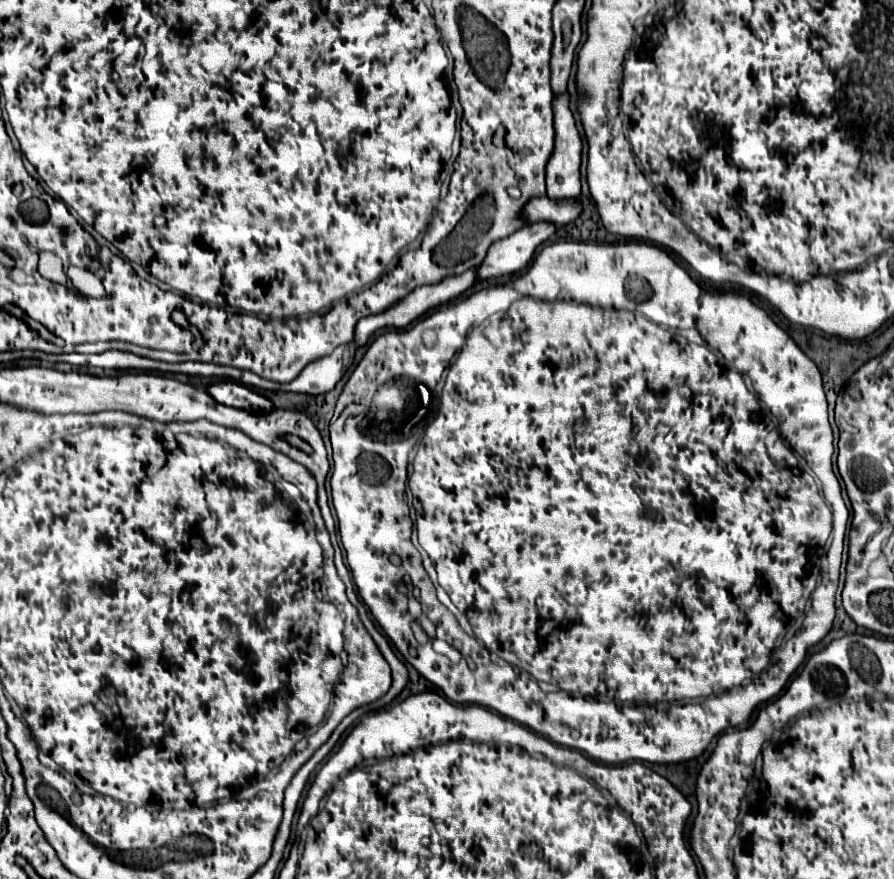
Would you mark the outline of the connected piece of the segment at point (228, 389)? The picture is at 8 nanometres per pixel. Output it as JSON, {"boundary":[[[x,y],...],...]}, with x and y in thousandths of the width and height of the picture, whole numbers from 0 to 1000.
{"boundary":[[[261,433],[238,436],[232,440],[232,447],[249,461],[283,468],[283,470],[296,470],[296,468],[305,465],[305,461],[296,452],[292,452],[292,449],[283,447],[279,440],[274,440],[270,436],[261,436]]]}

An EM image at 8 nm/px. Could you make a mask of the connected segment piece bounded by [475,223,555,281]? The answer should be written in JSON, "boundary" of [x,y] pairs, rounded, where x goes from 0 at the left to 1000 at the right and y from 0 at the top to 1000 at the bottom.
{"boundary":[[[594,254],[594,256],[585,256],[569,270],[558,272],[547,281],[540,299],[531,304],[534,317],[536,320],[551,317],[587,306],[598,283],[607,274],[612,274],[619,265],[621,265],[619,254]]]}

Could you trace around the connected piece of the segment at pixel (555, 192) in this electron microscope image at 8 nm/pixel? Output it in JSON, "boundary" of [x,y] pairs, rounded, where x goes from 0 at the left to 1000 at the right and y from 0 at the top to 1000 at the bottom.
{"boundary":[[[625,108],[619,113],[621,126],[621,170],[612,185],[612,224],[614,226],[645,226],[650,222],[648,208],[648,188],[650,188],[650,156],[643,144],[641,129],[636,126],[636,108]]]}

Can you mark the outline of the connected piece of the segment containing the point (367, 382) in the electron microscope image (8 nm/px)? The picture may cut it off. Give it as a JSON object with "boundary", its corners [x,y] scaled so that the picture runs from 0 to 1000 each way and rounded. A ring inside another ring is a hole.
{"boundary":[[[625,274],[625,276],[619,276],[619,279],[614,279],[614,281],[610,281],[610,283],[607,283],[607,286],[605,286],[605,290],[601,290],[601,292],[598,292],[598,297],[596,297],[596,301],[594,301],[594,304],[592,304],[592,306],[589,306],[589,308],[587,308],[587,311],[583,311],[583,313],[579,313],[579,315],[577,315],[577,316],[576,316],[576,317],[573,317],[573,319],[572,319],[572,320],[568,320],[568,321],[567,321],[567,322],[565,322],[565,323],[560,323],[560,324],[555,324],[555,325],[548,325],[548,327],[545,327],[545,328],[541,328],[541,329],[538,329],[538,331],[536,331],[536,333],[529,333],[529,336],[527,336],[527,338],[522,338],[522,340],[518,340],[518,342],[513,342],[513,340],[511,340],[511,342],[504,342],[504,345],[500,345],[500,347],[493,347],[493,349],[491,349],[491,354],[487,354],[487,356],[482,356],[482,358],[478,358],[478,361],[475,361],[475,363],[471,363],[471,365],[466,365],[466,367],[464,367],[464,370],[462,370],[462,372],[460,372],[460,374],[455,374],[455,377],[444,377],[444,379],[431,379],[431,381],[426,381],[426,383],[422,383],[422,386],[419,386],[419,388],[417,388],[417,390],[415,390],[415,395],[413,395],[413,397],[411,397],[411,402],[408,402],[408,404],[406,404],[406,408],[404,408],[404,413],[402,413],[402,415],[399,415],[399,418],[397,418],[397,422],[395,422],[395,424],[393,424],[393,429],[390,429],[390,433],[388,433],[388,438],[386,438],[386,443],[384,443],[384,447],[381,447],[381,452],[379,452],[379,456],[377,456],[377,463],[375,463],[375,472],[372,472],[372,479],[370,479],[370,506],[372,506],[372,527],[375,527],[375,536],[372,536],[372,540],[370,540],[370,563],[372,563],[372,575],[375,575],[375,581],[377,581],[377,590],[379,590],[379,606],[381,606],[381,618],[384,618],[384,622],[386,622],[386,627],[388,627],[388,641],[390,641],[390,645],[393,645],[393,652],[395,652],[395,661],[397,661],[397,666],[399,666],[399,670],[402,670],[402,677],[404,677],[404,681],[406,681],[406,684],[408,684],[408,688],[411,688],[411,691],[413,691],[413,693],[415,693],[415,697],[417,697],[417,702],[419,702],[419,704],[422,704],[422,709],[424,709],[424,711],[426,711],[426,716],[428,716],[428,718],[431,718],[431,722],[433,722],[433,725],[435,725],[435,727],[437,727],[437,729],[440,729],[440,734],[442,734],[442,736],[444,736],[444,741],[446,741],[446,743],[449,743],[449,745],[451,745],[451,747],[453,747],[453,750],[455,750],[455,752],[457,752],[457,754],[460,754],[460,757],[462,757],[462,759],[464,759],[464,761],[466,761],[466,763],[469,763],[469,766],[471,766],[471,768],[473,768],[473,770],[475,770],[475,772],[478,772],[478,775],[482,775],[482,777],[484,777],[484,779],[489,779],[489,782],[491,782],[491,784],[493,784],[493,786],[498,786],[498,791],[500,791],[500,795],[502,795],[502,797],[507,797],[507,800],[522,800],[522,802],[540,802],[540,804],[545,804],[545,807],[549,807],[549,809],[558,809],[558,811],[560,811],[560,813],[563,813],[563,816],[567,816],[567,818],[574,818],[574,820],[578,820],[578,823],[583,823],[583,825],[587,825],[587,827],[592,827],[592,829],[596,829],[596,832],[598,832],[598,834],[603,834],[603,836],[610,836],[610,838],[614,838],[614,841],[616,841],[616,843],[621,843],[621,845],[625,845],[625,848],[630,848],[630,850],[639,850],[639,852],[645,852],[645,854],[652,854],[652,857],[657,857],[657,859],[659,859],[659,861],[663,861],[663,863],[668,863],[668,866],[677,866],[677,868],[681,868],[681,870],[688,870],[688,868],[701,868],[701,866],[726,866],[726,868],[760,868],[760,866],[771,866],[771,863],[777,863],[777,861],[782,861],[782,859],[786,859],[786,854],[789,854],[789,852],[791,852],[791,850],[793,850],[793,848],[795,848],[795,843],[798,843],[798,841],[800,841],[800,838],[802,838],[802,836],[806,836],[806,834],[809,834],[809,832],[811,832],[811,829],[813,829],[813,827],[829,827],[829,825],[833,825],[833,823],[836,823],[836,820],[838,820],[838,813],[840,813],[840,809],[842,809],[842,807],[845,807],[845,804],[847,804],[847,802],[851,802],[851,800],[853,800],[853,797],[860,797],[860,795],[862,795],[862,793],[867,793],[867,791],[869,791],[869,788],[871,788],[871,786],[874,786],[874,784],[876,784],[876,782],[878,782],[878,777],[880,777],[880,772],[883,772],[883,770],[885,770],[885,768],[887,768],[887,766],[889,766],[889,763],[891,763],[891,761],[894,761],[894,757],[896,757],[896,754],[898,754],[898,752],[900,752],[900,745],[903,745],[903,741],[905,741],[905,738],[907,738],[907,736],[912,736],[912,734],[914,734],[914,732],[916,732],[916,729],[918,729],[918,727],[921,727],[921,725],[923,725],[923,722],[925,722],[925,720],[927,720],[927,718],[930,718],[930,711],[932,711],[932,704],[934,704],[934,672],[936,672],[936,668],[937,668],[937,663],[938,663],[938,655],[940,655],[940,645],[941,645],[941,639],[942,639],[942,628],[943,628],[943,618],[944,618],[944,610],[945,610],[945,605],[946,605],[946,602],[947,602],[947,594],[949,594],[949,590],[950,590],[950,581],[949,581],[949,579],[947,579],[947,577],[945,577],[945,572],[943,572],[943,565],[941,565],[941,554],[938,554],[938,547],[936,547],[936,543],[934,543],[934,538],[932,538],[932,524],[930,524],[930,520],[932,520],[932,490],[930,490],[930,484],[927,484],[927,472],[925,472],[925,456],[923,456],[923,445],[921,445],[921,436],[918,436],[918,424],[916,424],[916,420],[914,420],[914,415],[912,415],[912,413],[909,413],[909,411],[907,411],[907,408],[905,408],[905,406],[903,406],[903,404],[900,404],[900,402],[898,402],[898,399],[896,399],[896,397],[894,397],[894,395],[891,395],[891,392],[889,392],[889,388],[887,388],[887,386],[885,386],[885,383],[883,383],[883,381],[880,381],[880,379],[878,379],[878,377],[876,377],[876,374],[871,374],[871,372],[869,372],[869,370],[867,370],[867,367],[865,367],[865,363],[862,363],[862,361],[860,361],[860,358],[858,358],[858,355],[857,355],[857,354],[856,354],[856,353],[855,353],[855,352],[852,352],[852,350],[851,350],[851,349],[849,349],[849,348],[848,348],[848,347],[846,347],[846,346],[845,346],[845,345],[843,345],[843,344],[842,344],[842,342],[841,342],[841,341],[840,341],[840,340],[839,340],[839,339],[838,339],[838,338],[837,338],[837,337],[832,337],[832,336],[822,336],[822,333],[821,333],[821,332],[804,332],[804,333],[793,333],[793,331],[786,331],[786,329],[784,329],[784,327],[782,327],[782,324],[780,324],[780,322],[777,322],[777,320],[775,320],[775,317],[773,317],[773,315],[771,315],[771,313],[768,313],[768,311],[766,311],[766,306],[762,306],[762,304],[760,304],[760,301],[757,301],[757,299],[755,299],[755,297],[753,297],[753,295],[751,295],[751,292],[748,292],[748,290],[746,290],[746,288],[744,288],[744,286],[742,286],[742,283],[737,283],[737,281],[734,281],[734,280],[730,280],[730,279],[729,279],[729,278],[724,278],[724,276],[721,276],[721,275],[717,275],[717,276],[714,276],[714,275],[708,275],[708,274],[704,274],[704,275],[700,275],[700,276],[694,276],[694,278],[688,278],[688,276],[681,276],[681,278],[678,278],[678,276],[672,276],[672,278],[671,278],[671,276],[661,276],[661,275],[659,275],[659,276],[657,276],[657,275],[654,275],[654,276],[653,276],[653,275],[643,275],[643,274]],[[577,334],[579,334],[579,337],[581,337],[581,336],[585,336],[585,338],[583,338],[583,340],[581,340],[581,342],[576,342],[576,345],[574,345],[574,347],[572,347],[572,344],[573,344],[573,342],[574,342],[574,341],[573,341],[573,340],[574,340],[574,339],[575,339],[575,337],[577,337]],[[534,363],[535,363],[535,364],[536,364],[536,363],[538,363],[538,364],[539,364],[539,363],[543,363],[543,365],[540,365],[540,367],[538,367],[538,370],[534,370],[534,372],[529,372],[529,367],[531,367],[531,366],[532,366],[532,365],[534,365]],[[771,372],[777,372],[777,374],[780,374],[780,377],[782,377],[782,381],[784,381],[784,383],[786,383],[786,388],[789,388],[789,392],[780,392],[780,390],[773,390],[773,388],[768,388],[768,386],[766,386],[766,383],[764,383],[764,381],[760,381],[760,379],[755,379],[755,377],[760,377],[760,374],[771,374]],[[478,374],[482,374],[482,377],[487,377],[487,379],[491,379],[491,381],[493,381],[493,390],[489,390],[489,395],[478,395],[478,392],[475,392],[475,390],[473,390],[473,377],[478,377]],[[511,399],[513,399],[513,404],[511,404],[511,408],[509,408],[509,413],[507,413],[507,415],[504,415],[504,420],[502,420],[502,427],[500,427],[500,433],[498,433],[498,440],[496,440],[496,449],[493,449],[493,463],[491,463],[491,472],[489,472],[489,477],[487,477],[487,479],[484,479],[484,481],[482,481],[482,484],[480,484],[480,486],[478,486],[478,490],[475,490],[475,495],[473,495],[473,499],[471,499],[471,504],[469,504],[469,511],[466,511],[466,518],[464,518],[464,527],[462,527],[462,534],[464,534],[464,538],[460,538],[460,540],[457,540],[457,554],[460,554],[460,561],[462,561],[462,556],[464,556],[464,579],[466,579],[466,602],[465,602],[465,598],[464,598],[464,597],[462,597],[462,595],[460,595],[460,588],[457,588],[457,577],[455,577],[455,568],[453,568],[453,549],[455,549],[455,529],[457,529],[457,515],[460,515],[460,511],[462,511],[462,506],[464,506],[464,502],[466,502],[466,499],[464,499],[464,497],[451,497],[451,499],[444,499],[444,502],[440,502],[440,495],[437,495],[437,493],[413,493],[413,490],[399,490],[399,488],[388,488],[388,486],[390,486],[390,484],[384,484],[384,486],[372,486],[372,481],[375,481],[375,479],[377,479],[377,477],[379,477],[379,472],[381,472],[381,470],[384,470],[384,468],[386,468],[386,463],[388,463],[388,461],[390,461],[390,458],[404,458],[404,461],[408,461],[408,463],[413,463],[413,461],[415,461],[415,456],[417,456],[417,449],[419,449],[419,445],[422,445],[422,443],[424,443],[424,440],[426,440],[426,438],[428,438],[428,436],[433,436],[433,433],[435,433],[435,431],[442,431],[442,429],[457,429],[457,431],[464,431],[464,433],[469,433],[469,436],[473,436],[473,438],[478,438],[478,440],[480,440],[480,443],[482,443],[482,444],[485,444],[485,443],[487,443],[487,440],[488,440],[488,438],[489,438],[489,437],[490,437],[490,436],[491,436],[491,431],[493,431],[493,424],[496,424],[496,423],[497,423],[497,421],[498,421],[498,420],[499,420],[499,418],[500,418],[500,416],[501,416],[501,415],[502,415],[502,412],[503,412],[503,410],[504,410],[504,407],[506,407],[506,406],[507,406],[507,405],[508,405],[508,403],[509,403],[509,402],[511,402]],[[831,427],[836,427],[836,429],[838,429],[838,431],[840,431],[840,436],[842,436],[842,443],[845,443],[845,447],[847,447],[847,449],[849,449],[849,454],[851,454],[851,456],[853,456],[853,458],[856,458],[856,461],[858,461],[858,463],[860,463],[860,465],[858,465],[858,463],[856,463],[856,461],[853,461],[853,458],[851,458],[851,456],[849,456],[849,454],[847,454],[847,449],[842,449],[842,447],[840,447],[840,445],[838,445],[838,443],[836,443],[836,438],[833,438],[833,433],[831,433]],[[437,629],[444,629],[444,631],[446,631],[446,634],[449,634],[449,638],[451,638],[451,641],[449,641],[449,643],[446,643],[446,645],[444,645],[444,643],[440,643],[440,641],[437,641],[437,638],[435,638],[435,631],[437,631]],[[905,641],[909,641],[909,642],[911,642],[911,643],[912,643],[912,644],[914,644],[914,645],[916,645],[916,646],[917,646],[917,655],[918,655],[918,659],[917,659],[917,661],[916,661],[916,662],[915,662],[915,664],[914,664],[914,668],[912,668],[912,654],[909,654],[909,652],[907,652],[907,650],[905,650]],[[473,644],[474,644],[474,646],[475,646],[475,648],[477,648],[477,651],[478,651],[478,653],[479,653],[479,654],[480,654],[480,656],[481,656],[481,659],[482,659],[482,661],[483,661],[483,662],[484,662],[484,664],[485,664],[485,667],[487,667],[487,669],[488,669],[488,676],[489,676],[489,680],[490,680],[490,683],[491,683],[491,684],[492,684],[492,685],[493,685],[493,686],[494,686],[494,687],[496,687],[496,688],[497,688],[497,689],[498,689],[498,691],[499,691],[499,692],[500,692],[500,693],[501,693],[501,694],[502,694],[502,695],[503,695],[503,696],[504,696],[504,697],[506,697],[506,699],[507,699],[507,700],[508,700],[508,701],[509,701],[509,703],[510,703],[510,704],[511,704],[511,706],[512,706],[512,709],[513,709],[513,711],[515,711],[515,712],[516,712],[516,714],[517,714],[517,716],[518,716],[518,717],[519,717],[519,718],[520,718],[520,719],[521,719],[521,720],[522,720],[522,721],[525,721],[525,722],[526,722],[526,724],[529,724],[529,725],[531,725],[531,722],[534,722],[534,727],[538,727],[538,729],[540,729],[540,732],[543,732],[543,736],[544,736],[544,737],[545,737],[545,738],[546,738],[546,739],[547,739],[547,741],[549,741],[549,742],[553,742],[553,743],[548,743],[548,749],[549,749],[549,750],[547,750],[547,743],[545,743],[545,741],[543,741],[543,743],[531,743],[531,745],[529,745],[529,743],[527,743],[527,754],[525,754],[525,750],[516,750],[516,752],[513,752],[513,754],[504,754],[504,752],[502,752],[502,750],[500,750],[500,747],[498,747],[498,745],[491,745],[491,743],[489,743],[489,741],[487,741],[487,738],[484,738],[484,736],[482,736],[482,732],[478,732],[478,734],[469,734],[469,732],[466,732],[466,736],[464,736],[464,722],[462,722],[462,718],[460,718],[460,713],[457,713],[457,709],[460,709],[460,700],[457,700],[457,697],[455,697],[455,681],[453,681],[453,679],[451,679],[451,677],[446,677],[446,675],[444,675],[444,670],[442,670],[442,666],[444,666],[444,663],[449,663],[449,661],[453,661],[453,663],[455,663],[455,656],[457,656],[457,661],[460,661],[460,647],[473,647]],[[905,679],[907,679],[907,693],[905,693],[905,700],[900,700],[900,706],[898,706],[898,711],[896,711],[896,716],[894,716],[894,718],[891,718],[891,722],[887,722],[887,725],[885,725],[885,727],[883,727],[883,732],[878,732],[878,736],[874,736],[874,732],[876,732],[876,727],[878,727],[878,722],[880,722],[880,718],[883,718],[883,713],[885,713],[885,711],[887,711],[887,706],[889,706],[889,704],[891,704],[891,702],[894,702],[894,700],[896,700],[896,697],[898,697],[898,693],[900,693],[900,688],[903,688],[903,681],[905,681]],[[838,750],[840,750],[840,754],[842,754],[842,766],[849,766],[849,763],[851,763],[851,761],[853,761],[853,759],[856,759],[856,757],[858,757],[858,759],[856,759],[856,763],[851,763],[851,768],[842,768],[842,777],[838,777]],[[525,782],[531,782],[531,788],[525,788]],[[782,793],[786,793],[786,795],[789,795],[789,807],[735,807],[735,804],[739,804],[739,802],[742,802],[742,800],[762,800],[762,797],[768,797],[768,795],[782,795]]]}

